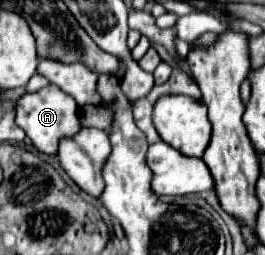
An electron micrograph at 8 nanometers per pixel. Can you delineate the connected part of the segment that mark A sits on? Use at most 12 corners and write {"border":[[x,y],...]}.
{"border":[[47,85],[17,99],[17,125],[57,155],[81,129],[79,105]]}

